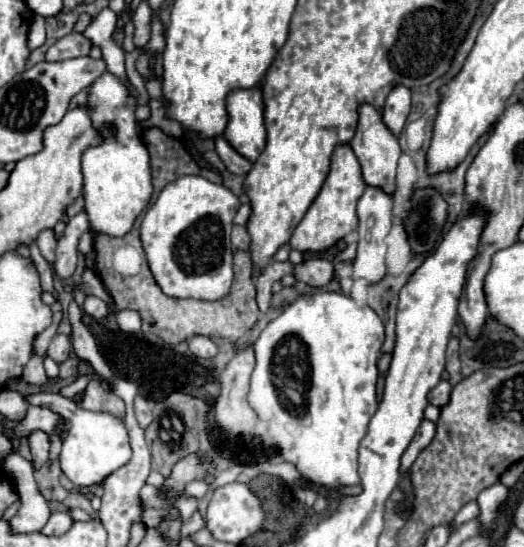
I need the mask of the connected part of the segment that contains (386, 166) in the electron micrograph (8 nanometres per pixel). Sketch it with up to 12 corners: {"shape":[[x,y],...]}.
{"shape":[[359,107],[363,181],[393,195],[401,147],[379,111]]}

